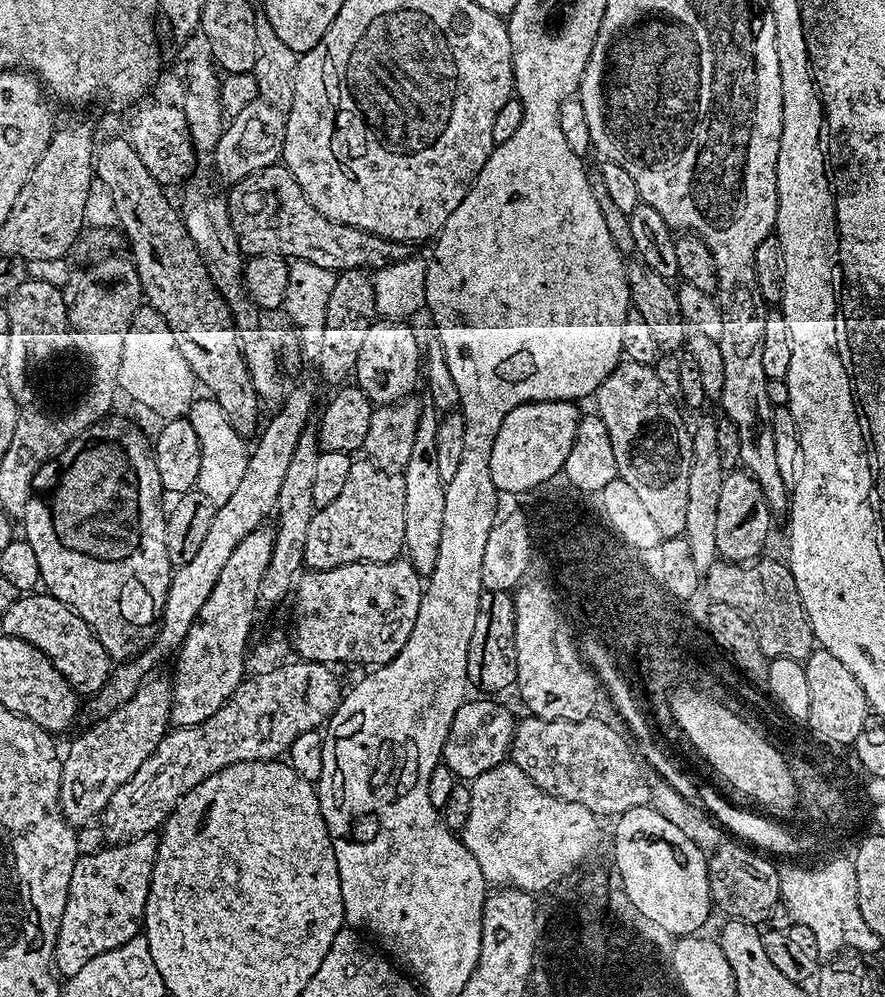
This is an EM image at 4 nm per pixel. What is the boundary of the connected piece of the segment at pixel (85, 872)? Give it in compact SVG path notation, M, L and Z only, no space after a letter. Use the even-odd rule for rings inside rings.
M151 834L125 844L108 844L89 856L76 857L56 942L54 968L61 977L78 974L90 958L106 954L106 950L114 950L114 946L122 946L122 942L141 935L159 845L159 835Z

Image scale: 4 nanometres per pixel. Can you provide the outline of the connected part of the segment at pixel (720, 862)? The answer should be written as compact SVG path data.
M725 842L708 856L708 881L712 902L719 911L721 908L725 912L725 917L760 926L769 919L776 904L781 903L780 873L777 865L772 865L772 860L767 855L743 843L734 843L736 844Z

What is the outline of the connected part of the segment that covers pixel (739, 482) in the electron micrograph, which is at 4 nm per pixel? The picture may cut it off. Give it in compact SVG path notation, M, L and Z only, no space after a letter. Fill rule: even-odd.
M732 470L727 473L722 482L722 494L718 497L718 527L716 555L730 564L752 562L761 555L764 543L768 540L768 531L772 528L773 513L768 510L768 503L754 477L744 470Z

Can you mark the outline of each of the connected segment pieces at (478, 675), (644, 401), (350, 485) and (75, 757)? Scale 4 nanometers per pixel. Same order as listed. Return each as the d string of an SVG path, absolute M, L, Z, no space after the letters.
M485 591L478 606L474 634L468 651L468 683L481 688L484 694L500 694L503 688L512 688L516 683L518 658L516 657L516 601L512 592Z
M629 359L621 362L606 378L606 382L602 382L602 386L594 393L595 400L595 411L602 418L602 422L606 422L610 446L614 446L617 477L625 480L638 493L638 499L646 505L646 510L654 518L661 535L665 538L683 536L686 526L686 500L690 490L688 479L692 461L692 434L689 425L684 425L684 420L680 417L681 409L677 401L666 394L653 365L639 364Z
M368 458L353 459L350 475L330 506L315 509L307 531L304 563L309 569L401 559L406 530L406 482L399 471L384 471Z
M149 678L140 689L109 716L101 716L62 756L60 766L60 805L73 826L88 824L101 815L114 792L125 783L142 762L150 757L169 731L172 685L167 679Z

